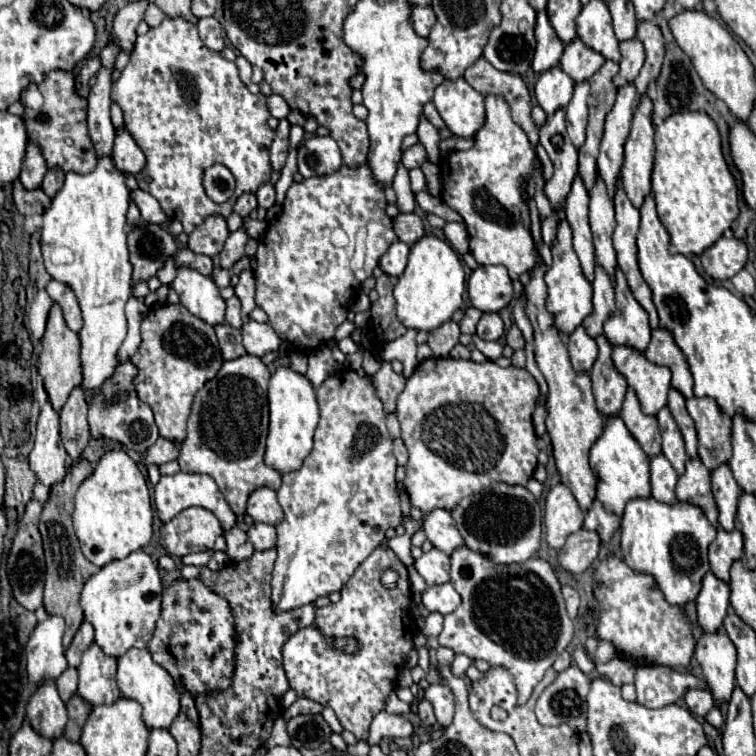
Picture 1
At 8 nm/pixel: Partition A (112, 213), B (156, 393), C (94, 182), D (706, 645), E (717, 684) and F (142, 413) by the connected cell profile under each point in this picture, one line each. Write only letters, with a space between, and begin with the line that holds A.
A C
B
D E
F

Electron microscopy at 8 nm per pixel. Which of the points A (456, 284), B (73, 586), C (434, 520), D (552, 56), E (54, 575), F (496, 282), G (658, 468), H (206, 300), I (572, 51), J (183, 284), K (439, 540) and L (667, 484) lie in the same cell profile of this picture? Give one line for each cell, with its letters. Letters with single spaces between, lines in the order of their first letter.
A
B E
C K
D
F
G L
H J
I

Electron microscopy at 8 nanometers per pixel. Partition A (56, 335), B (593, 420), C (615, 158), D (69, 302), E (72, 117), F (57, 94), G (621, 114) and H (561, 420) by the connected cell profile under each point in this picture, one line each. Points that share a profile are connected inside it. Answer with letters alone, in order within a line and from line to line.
A
B H
C G
D
E F

